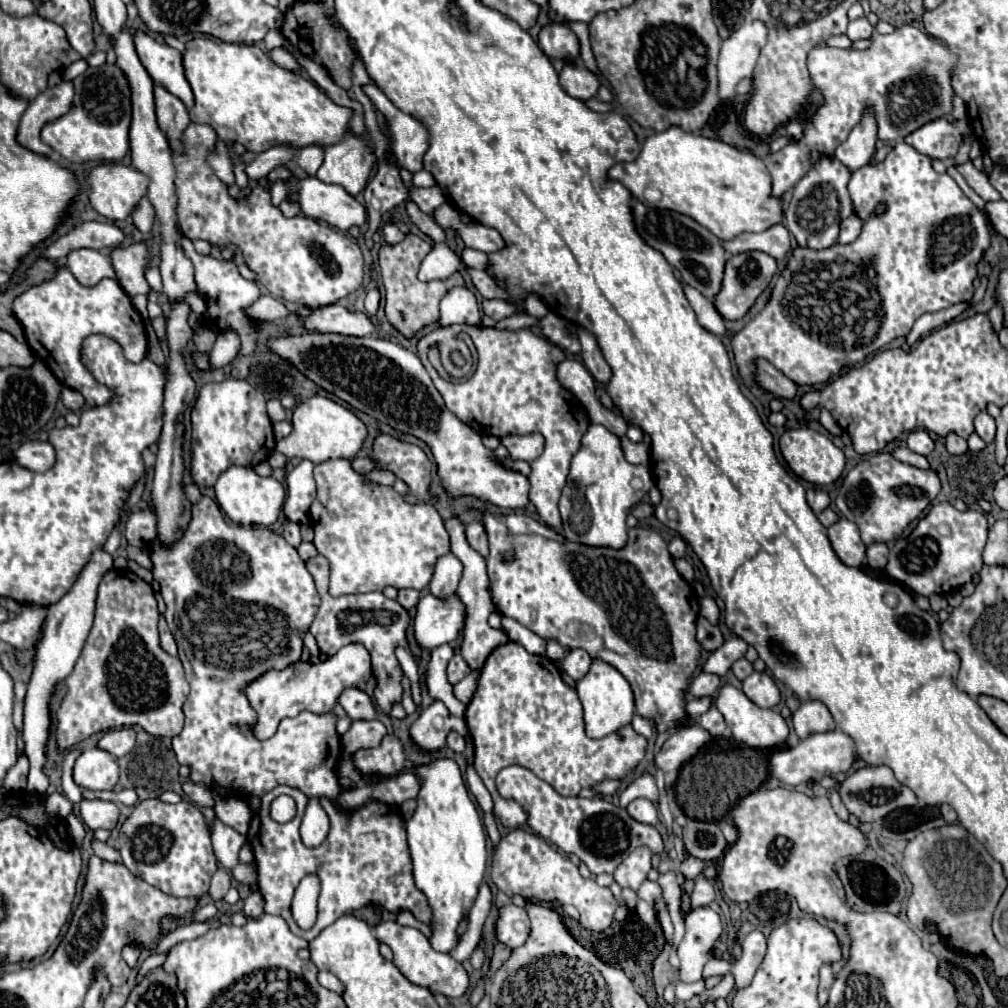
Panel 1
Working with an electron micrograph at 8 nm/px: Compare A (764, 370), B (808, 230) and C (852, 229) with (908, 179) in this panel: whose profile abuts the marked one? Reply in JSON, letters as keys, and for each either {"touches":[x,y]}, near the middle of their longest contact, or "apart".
{"A":{"touches":[775,368]},"B":{"touches":[849,194]},"C":{"touches":[859,233]}}

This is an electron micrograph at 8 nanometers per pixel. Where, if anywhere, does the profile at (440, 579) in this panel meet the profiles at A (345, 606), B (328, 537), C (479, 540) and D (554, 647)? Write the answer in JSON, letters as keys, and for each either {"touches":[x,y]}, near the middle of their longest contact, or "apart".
{"A":"apart","B":{"touches":[433,568]},"C":"apart","D":"apart"}

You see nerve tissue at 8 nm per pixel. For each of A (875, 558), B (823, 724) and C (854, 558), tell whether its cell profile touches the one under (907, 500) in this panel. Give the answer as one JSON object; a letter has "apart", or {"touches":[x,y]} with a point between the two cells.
{"A":{"touches":[878,542]},"B":"apart","C":{"touches":[857,526]}}

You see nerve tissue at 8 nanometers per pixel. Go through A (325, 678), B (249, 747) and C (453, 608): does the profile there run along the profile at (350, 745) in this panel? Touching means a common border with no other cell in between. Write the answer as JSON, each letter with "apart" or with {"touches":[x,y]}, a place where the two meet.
{"A":"apart","B":{"touches":[340,745]},"C":"apart"}

